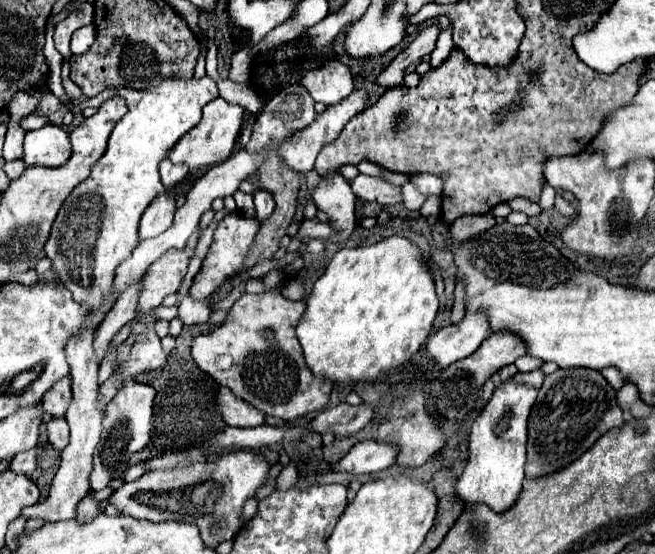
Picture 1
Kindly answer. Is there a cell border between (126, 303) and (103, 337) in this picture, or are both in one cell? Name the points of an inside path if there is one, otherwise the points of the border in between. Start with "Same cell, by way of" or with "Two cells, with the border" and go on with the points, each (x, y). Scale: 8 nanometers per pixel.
Same cell, by way of (117, 319)

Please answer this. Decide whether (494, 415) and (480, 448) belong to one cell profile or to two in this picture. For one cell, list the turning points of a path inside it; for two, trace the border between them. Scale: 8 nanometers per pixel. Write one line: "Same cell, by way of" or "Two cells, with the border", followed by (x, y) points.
Same cell, by way of (486, 431)

